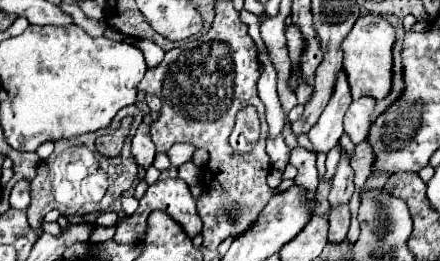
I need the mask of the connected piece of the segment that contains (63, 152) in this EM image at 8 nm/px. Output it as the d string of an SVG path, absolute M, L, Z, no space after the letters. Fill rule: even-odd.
M135 104L126 106L116 114L108 128L83 134L78 136L78 138L62 139L55 142L54 152L48 157L48 160L40 162L38 174L30 182L30 198L32 198L32 202L30 202L30 208L28 208L28 221L38 235L43 233L41 231L41 222L44 220L46 212L57 209L64 210L64 214L66 215L74 215L108 210L108 206L116 198L120 198L124 190L128 190L132 186L132 182L138 176L138 166L132 160L131 140L137 127L143 122L143 116L143 113ZM130 112L134 112L134 121L125 141L124 148L120 152L120 156L116 156L116 158L104 158L104 156L100 156L96 152L96 138L105 135L105 133L110 133L119 127L120 122Z

